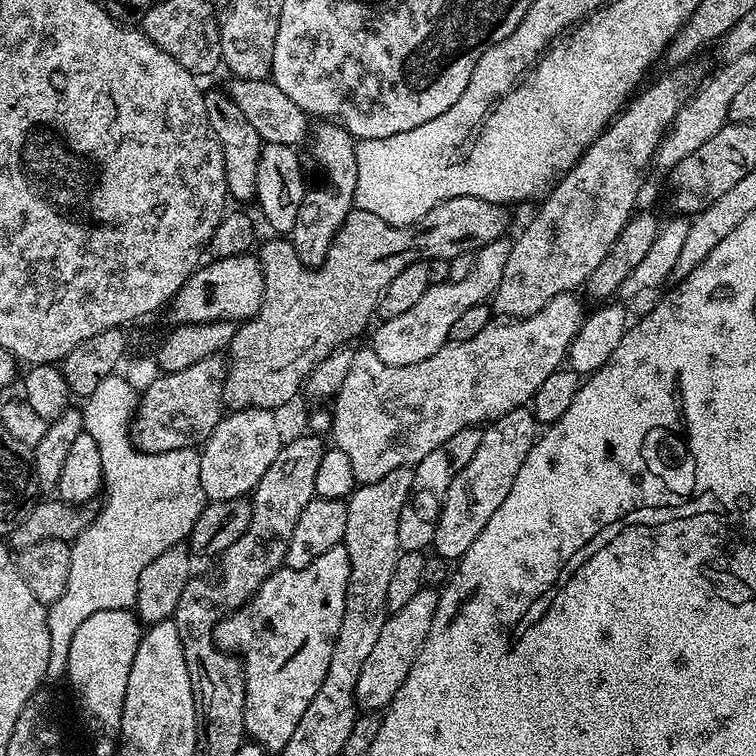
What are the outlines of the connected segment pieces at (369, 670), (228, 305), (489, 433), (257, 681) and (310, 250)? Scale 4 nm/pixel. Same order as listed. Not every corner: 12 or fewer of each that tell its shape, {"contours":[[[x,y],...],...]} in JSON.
{"contours":[[[425,586],[392,612],[358,674],[356,707],[387,709],[432,634]],[[259,259],[197,267],[172,297],[176,324],[243,322],[264,301]],[[510,410],[483,429],[441,506],[435,555],[456,562],[506,502],[537,419]],[[338,543],[281,567],[212,631],[244,665],[244,731],[290,742],[330,670]],[[340,124],[310,136],[324,170],[309,187],[290,239],[318,268],[353,211],[357,141]]]}

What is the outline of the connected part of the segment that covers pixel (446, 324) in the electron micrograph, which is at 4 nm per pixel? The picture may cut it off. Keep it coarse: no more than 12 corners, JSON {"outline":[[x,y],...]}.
{"outline":[[490,242],[472,272],[433,282],[375,325],[372,352],[395,368],[449,343],[450,326],[502,282],[512,245]]}

